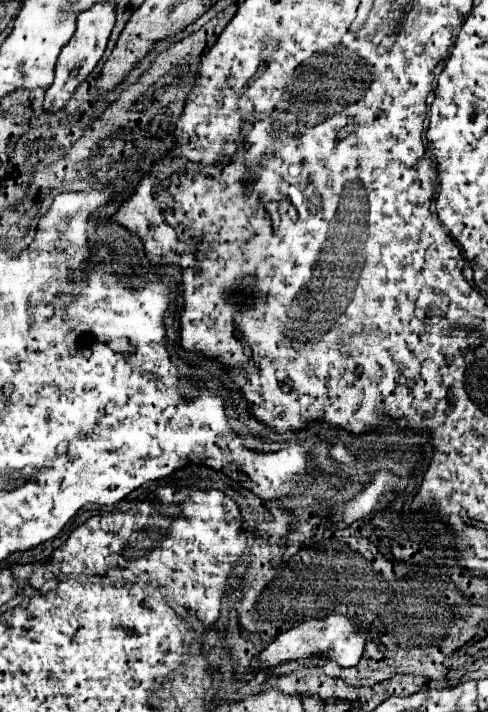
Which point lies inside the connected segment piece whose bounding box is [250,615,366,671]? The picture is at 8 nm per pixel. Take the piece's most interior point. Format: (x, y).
(336, 638)

